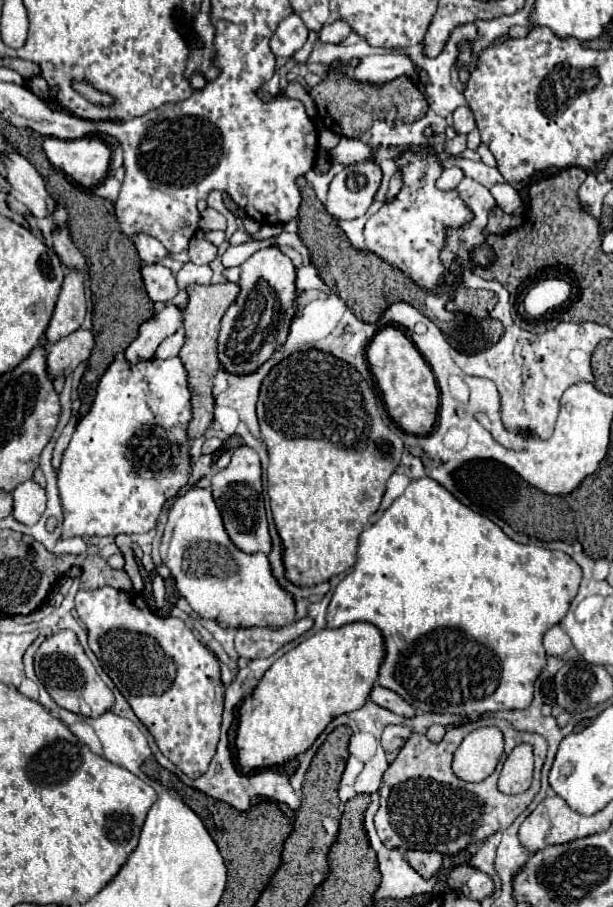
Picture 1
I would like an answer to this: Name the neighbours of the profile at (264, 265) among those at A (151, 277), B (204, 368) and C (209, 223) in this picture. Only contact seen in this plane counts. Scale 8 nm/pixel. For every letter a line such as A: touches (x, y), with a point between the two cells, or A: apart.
A: apart
B: touches (222, 318)
C: apart

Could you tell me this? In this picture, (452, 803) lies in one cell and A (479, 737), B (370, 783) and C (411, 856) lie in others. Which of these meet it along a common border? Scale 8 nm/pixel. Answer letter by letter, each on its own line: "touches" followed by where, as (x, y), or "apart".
A: touches (496, 764)
B: touches (381, 777)
C: touches (424, 850)

